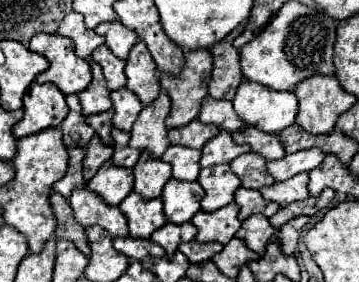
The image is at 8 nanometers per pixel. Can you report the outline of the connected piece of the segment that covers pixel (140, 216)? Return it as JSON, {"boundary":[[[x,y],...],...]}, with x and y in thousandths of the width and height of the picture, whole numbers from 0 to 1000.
{"boundary":[[[362,681],[329,730],[340,759],[357,780],[362,837],[368,844],[418,844],[418,830],[462,794],[457,752],[451,752],[451,709],[401,709],[396,695],[379,695]]]}

